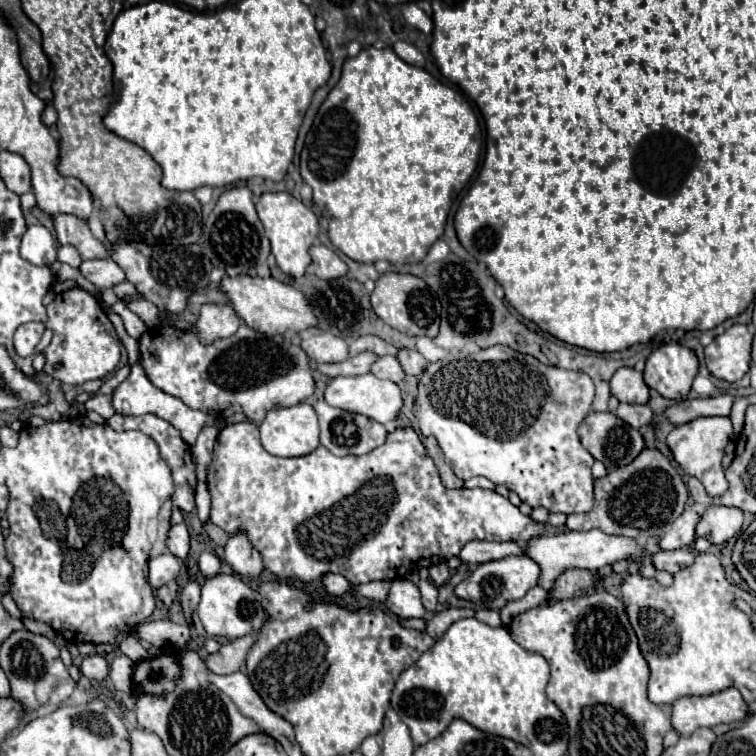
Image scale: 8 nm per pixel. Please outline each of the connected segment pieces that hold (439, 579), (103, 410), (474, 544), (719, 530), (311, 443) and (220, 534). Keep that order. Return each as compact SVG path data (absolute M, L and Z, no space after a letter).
M440 562L440 564L436 564L436 566L430 568L430 578L432 578L432 582L436 586L442 586L448 576L450 576L450 568L448 568L446 562Z
M97 395L91 397L84 404L86 412L94 411L108 420L115 414L115 409L111 404L111 395Z
M472 540L460 552L460 560L468 564L482 564L490 560L500 560L506 556L524 556L526 548L516 542L480 542Z
M712 506L702 512L704 518L696 526L696 536L708 538L712 544L724 544L734 538L744 522L744 512L740 508Z
M310 404L270 410L260 424L264 450L280 458L310 454L320 446L318 434L318 418Z
M206 522L204 524L204 532L210 536L210 540L216 544L216 546L226 546L226 542L228 542L228 536L224 534L224 530L220 530L216 524L212 524L212 522Z

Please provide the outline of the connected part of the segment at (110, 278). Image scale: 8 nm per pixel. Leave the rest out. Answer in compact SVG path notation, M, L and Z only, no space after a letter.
M106 258L102 262L82 262L80 272L98 288L98 290L106 290L106 288L114 288L116 284L120 284L120 266L112 260Z

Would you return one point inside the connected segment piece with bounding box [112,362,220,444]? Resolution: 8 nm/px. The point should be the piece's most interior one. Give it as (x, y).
(135, 396)

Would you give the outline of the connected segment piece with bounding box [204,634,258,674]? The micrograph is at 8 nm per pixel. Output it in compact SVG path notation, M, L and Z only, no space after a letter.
M248 634L244 638L222 644L216 654L208 654L204 658L204 664L214 674L232 674L240 668L248 650L252 648L252 642L256 642L256 640L258 640L258 634Z

